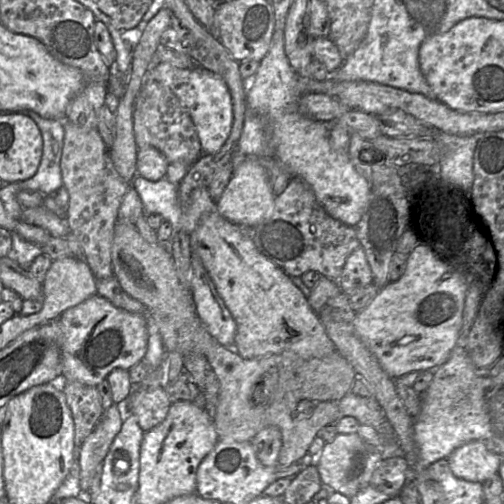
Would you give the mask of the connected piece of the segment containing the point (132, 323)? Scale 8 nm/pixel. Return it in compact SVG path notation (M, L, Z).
M96 294L65 310L57 319L61 350L62 377L97 386L116 368L129 370L147 351L148 326L144 315L115 307Z

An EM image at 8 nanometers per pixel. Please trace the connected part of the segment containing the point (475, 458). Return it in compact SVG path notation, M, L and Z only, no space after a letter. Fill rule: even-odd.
M480 440L458 447L447 459L454 476L465 481L482 484L498 473L503 461L496 451Z

